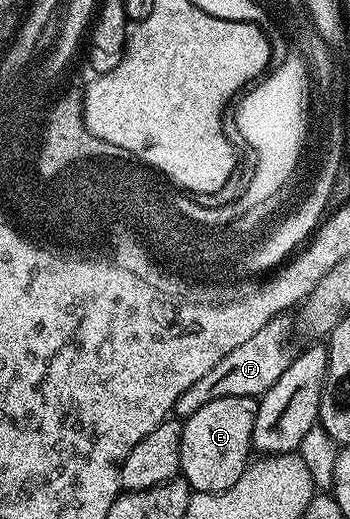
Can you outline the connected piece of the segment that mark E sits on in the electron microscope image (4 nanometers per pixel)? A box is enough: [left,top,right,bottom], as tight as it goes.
[180,398,258,494]

